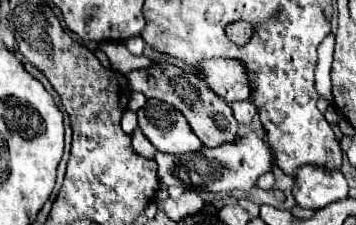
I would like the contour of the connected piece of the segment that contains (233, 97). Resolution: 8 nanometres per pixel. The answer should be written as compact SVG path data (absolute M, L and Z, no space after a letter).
M203 59L191 67L191 73L203 79L203 83L225 99L227 105L233 101L245 101L251 95L245 67L237 59Z

